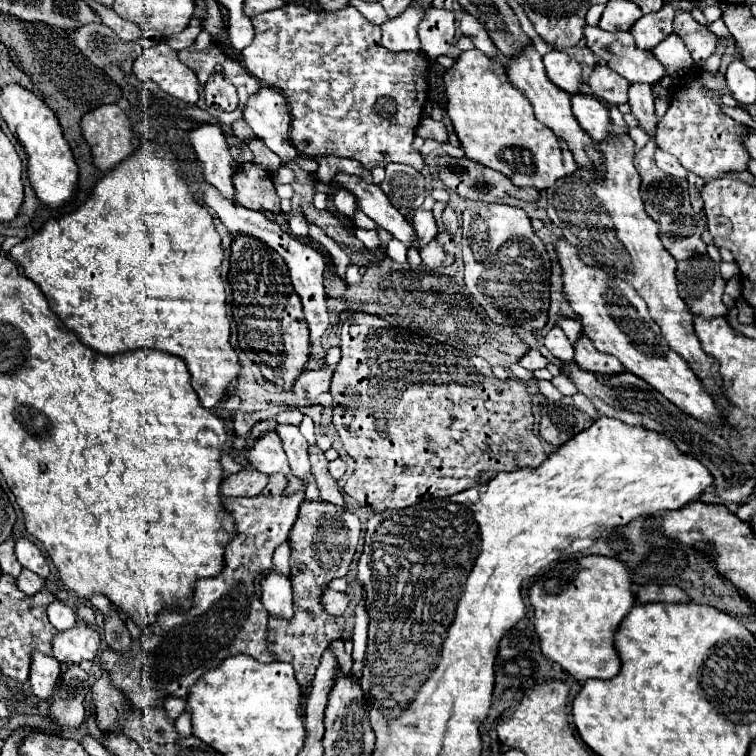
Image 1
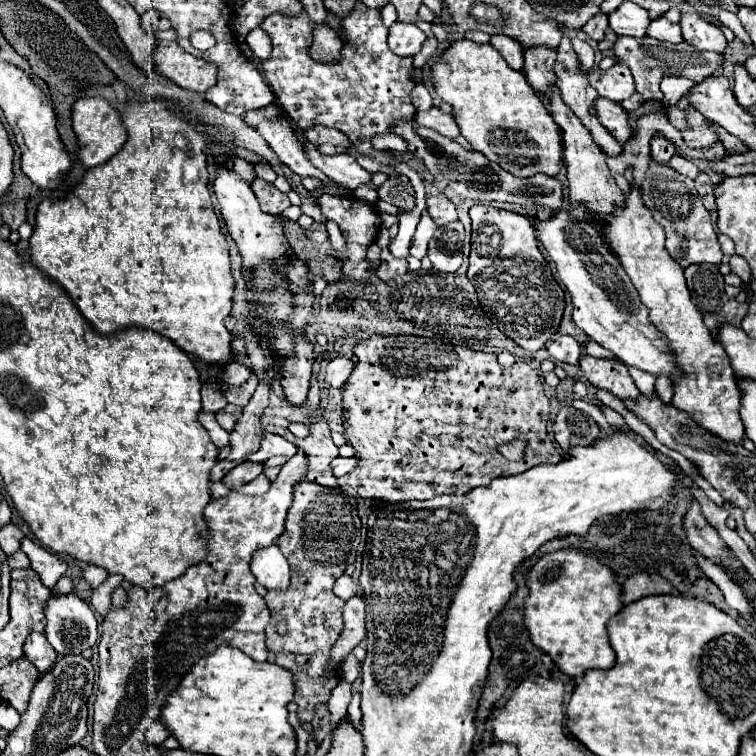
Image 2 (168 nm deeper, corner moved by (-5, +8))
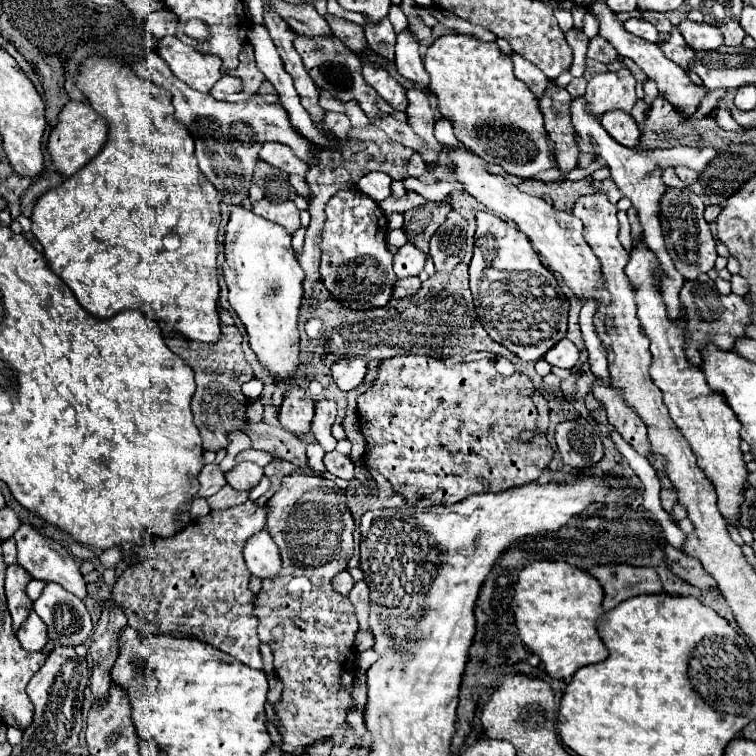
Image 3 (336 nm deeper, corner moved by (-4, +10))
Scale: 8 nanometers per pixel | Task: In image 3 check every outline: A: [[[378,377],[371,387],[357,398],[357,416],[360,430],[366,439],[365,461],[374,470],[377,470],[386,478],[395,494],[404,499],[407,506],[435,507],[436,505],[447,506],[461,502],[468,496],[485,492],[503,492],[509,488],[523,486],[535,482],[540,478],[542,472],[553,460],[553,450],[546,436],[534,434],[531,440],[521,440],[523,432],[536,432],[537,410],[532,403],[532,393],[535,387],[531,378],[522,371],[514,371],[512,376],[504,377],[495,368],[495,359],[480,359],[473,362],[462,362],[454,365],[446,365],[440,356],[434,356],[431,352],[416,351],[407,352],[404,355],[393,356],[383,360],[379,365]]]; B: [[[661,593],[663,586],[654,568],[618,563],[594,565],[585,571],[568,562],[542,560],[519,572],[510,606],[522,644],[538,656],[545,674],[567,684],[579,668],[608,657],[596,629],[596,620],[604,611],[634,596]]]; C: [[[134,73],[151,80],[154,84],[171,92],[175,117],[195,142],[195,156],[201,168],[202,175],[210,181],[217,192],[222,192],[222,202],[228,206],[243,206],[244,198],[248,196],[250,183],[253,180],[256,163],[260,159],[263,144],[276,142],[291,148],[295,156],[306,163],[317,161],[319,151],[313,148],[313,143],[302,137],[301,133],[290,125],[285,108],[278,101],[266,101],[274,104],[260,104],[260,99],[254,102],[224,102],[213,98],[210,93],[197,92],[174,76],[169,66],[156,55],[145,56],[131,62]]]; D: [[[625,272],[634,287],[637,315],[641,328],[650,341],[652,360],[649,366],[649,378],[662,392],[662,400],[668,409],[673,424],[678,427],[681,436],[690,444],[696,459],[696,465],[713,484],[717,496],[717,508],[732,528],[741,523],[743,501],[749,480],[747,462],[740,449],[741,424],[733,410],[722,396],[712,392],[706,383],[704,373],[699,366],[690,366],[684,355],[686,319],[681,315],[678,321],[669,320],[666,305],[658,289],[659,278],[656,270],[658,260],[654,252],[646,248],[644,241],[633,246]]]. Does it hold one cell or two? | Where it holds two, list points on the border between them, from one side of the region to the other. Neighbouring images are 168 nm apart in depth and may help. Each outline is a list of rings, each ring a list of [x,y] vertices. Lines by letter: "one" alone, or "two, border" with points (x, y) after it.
A: one
B: two, border (586, 571), (597, 581), (603, 591), (601, 606), (605, 610)
C: one
D: one

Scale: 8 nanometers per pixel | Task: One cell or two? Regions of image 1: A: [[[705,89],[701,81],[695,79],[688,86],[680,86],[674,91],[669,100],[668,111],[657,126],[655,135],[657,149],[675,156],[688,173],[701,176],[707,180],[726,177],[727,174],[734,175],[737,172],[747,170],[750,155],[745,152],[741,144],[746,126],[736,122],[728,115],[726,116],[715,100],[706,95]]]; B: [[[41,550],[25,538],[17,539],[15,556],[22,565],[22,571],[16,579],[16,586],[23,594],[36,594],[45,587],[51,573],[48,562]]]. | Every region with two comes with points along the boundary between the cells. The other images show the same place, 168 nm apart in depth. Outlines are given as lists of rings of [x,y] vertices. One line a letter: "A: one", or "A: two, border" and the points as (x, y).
A: one
B: two, border (22, 567), (31, 569), (46, 580)

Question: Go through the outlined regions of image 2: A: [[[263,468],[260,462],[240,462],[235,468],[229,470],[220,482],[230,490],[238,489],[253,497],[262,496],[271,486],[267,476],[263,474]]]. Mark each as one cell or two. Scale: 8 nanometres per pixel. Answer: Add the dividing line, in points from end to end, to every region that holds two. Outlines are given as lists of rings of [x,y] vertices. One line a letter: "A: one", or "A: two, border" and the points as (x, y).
A: two, border (262, 474), (260, 473), (253, 480), (237, 488)

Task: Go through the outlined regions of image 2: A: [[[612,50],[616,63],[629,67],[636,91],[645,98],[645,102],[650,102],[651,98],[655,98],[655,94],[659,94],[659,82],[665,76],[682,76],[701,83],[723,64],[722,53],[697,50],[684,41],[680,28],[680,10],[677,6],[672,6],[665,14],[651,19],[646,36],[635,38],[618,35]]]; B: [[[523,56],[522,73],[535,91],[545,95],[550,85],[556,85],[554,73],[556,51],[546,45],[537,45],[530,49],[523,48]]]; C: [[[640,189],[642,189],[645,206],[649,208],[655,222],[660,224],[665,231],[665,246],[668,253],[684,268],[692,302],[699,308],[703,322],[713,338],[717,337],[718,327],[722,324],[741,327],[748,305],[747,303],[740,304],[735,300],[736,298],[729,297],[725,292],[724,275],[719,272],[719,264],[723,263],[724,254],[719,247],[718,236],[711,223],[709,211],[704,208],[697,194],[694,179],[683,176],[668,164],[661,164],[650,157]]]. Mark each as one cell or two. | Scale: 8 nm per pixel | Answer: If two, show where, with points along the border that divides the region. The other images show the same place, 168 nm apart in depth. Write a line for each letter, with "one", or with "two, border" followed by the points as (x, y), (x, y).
A: two, border (646, 36), (648, 35), (663, 42), (678, 43), (684, 41)
B: one
C: two, border (718, 265), (704, 262), (690, 264), (684, 268)

